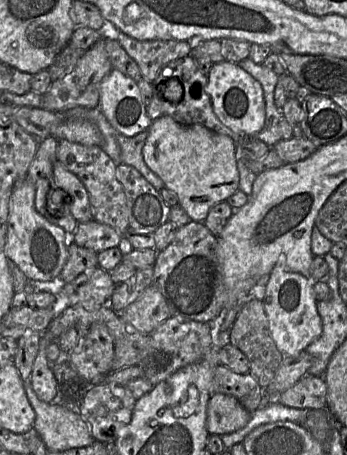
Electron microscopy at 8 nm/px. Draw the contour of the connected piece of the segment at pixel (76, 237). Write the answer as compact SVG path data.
M92 219L86 223L78 223L70 240L80 246L95 252L118 247L122 235L112 227Z

